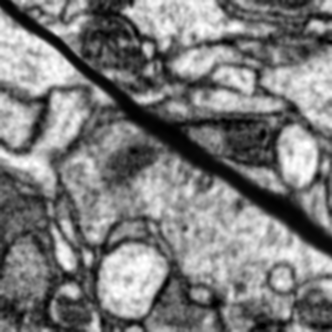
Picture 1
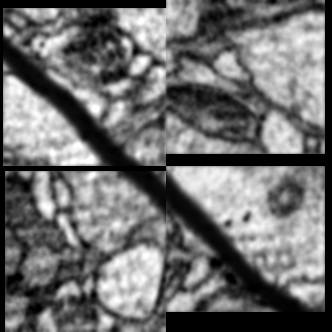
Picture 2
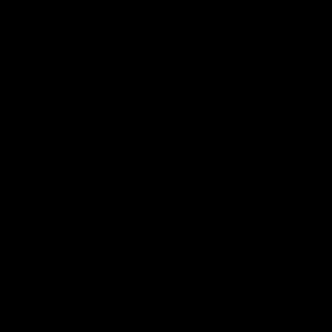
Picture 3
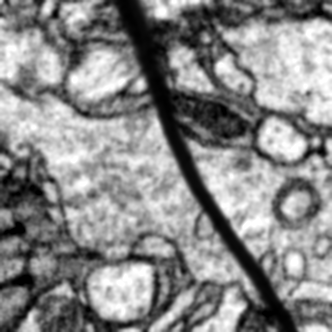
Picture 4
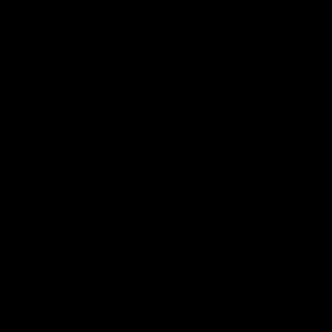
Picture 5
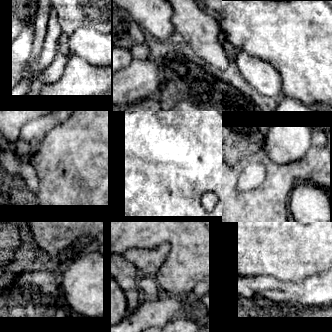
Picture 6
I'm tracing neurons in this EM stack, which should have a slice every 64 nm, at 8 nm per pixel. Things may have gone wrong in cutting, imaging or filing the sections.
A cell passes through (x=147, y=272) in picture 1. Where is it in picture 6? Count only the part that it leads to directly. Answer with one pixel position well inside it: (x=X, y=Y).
(x=95, y=285)

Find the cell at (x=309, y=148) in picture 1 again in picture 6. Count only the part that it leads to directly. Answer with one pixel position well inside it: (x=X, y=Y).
(x=289, y=140)

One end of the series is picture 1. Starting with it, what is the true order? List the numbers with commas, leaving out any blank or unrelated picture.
1, 2, 4, 6

